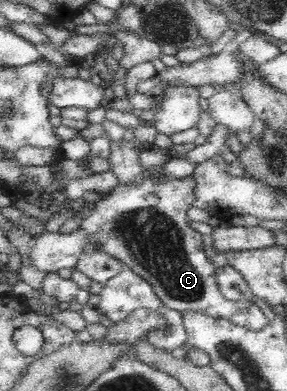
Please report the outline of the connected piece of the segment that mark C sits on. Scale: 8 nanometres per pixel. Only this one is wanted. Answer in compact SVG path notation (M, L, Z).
M166 163L154 165L152 169L142 167L138 180L119 183L96 202L78 229L70 233L45 231L33 239L28 251L30 265L42 273L76 268L83 243L94 240L104 246L108 254L118 257L146 279L167 307L180 312L196 311L257 332L266 327L269 320L258 305L224 298L218 282L218 267L204 254L204 236L190 225L188 209L194 207L196 195L196 181L186 183L184 178L177 178L166 170Z

